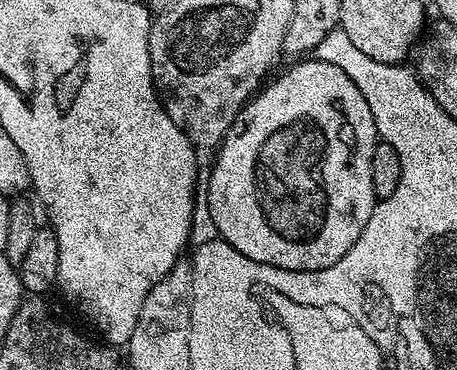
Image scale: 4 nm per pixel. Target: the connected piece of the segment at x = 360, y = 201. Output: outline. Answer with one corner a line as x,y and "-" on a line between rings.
305,58
290,64
293,65
282,76
274,75
260,91
245,101
240,114
216,149
217,161
209,172
209,216
217,227
216,235
220,239
257,262
296,272
323,270
327,266
335,266
335,262
339,262
339,258
343,258
343,254
355,246
359,234
363,234
363,226
367,226
367,218
371,218
375,203
371,186
371,154
379,143
379,137
375,130
375,118
371,118
371,106
367,106
363,94
359,94
359,86
355,86
355,82
351,82
351,78
347,78
339,66
331,66
331,62
316,58

